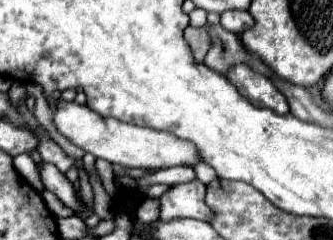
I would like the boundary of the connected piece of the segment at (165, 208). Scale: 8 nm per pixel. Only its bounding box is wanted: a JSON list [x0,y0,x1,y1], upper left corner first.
[159,179,215,223]

